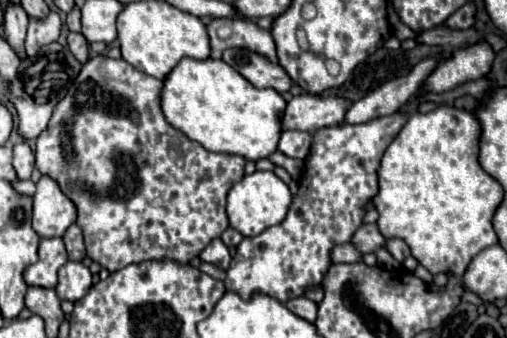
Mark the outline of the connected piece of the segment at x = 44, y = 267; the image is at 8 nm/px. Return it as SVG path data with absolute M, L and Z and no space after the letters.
M42 238L38 246L38 262L24 270L24 280L28 286L54 288L58 278L58 268L68 260L62 238Z

